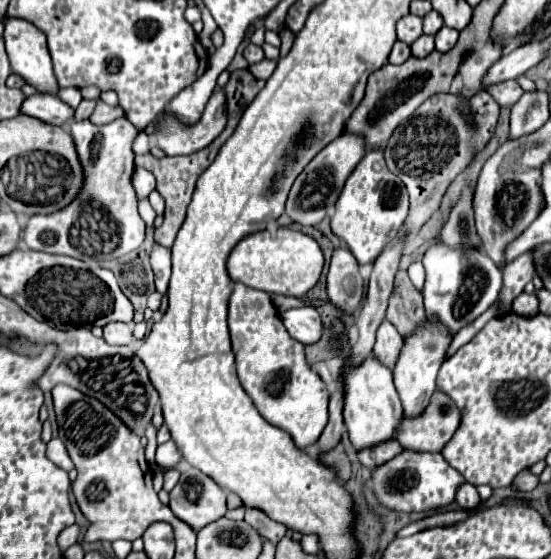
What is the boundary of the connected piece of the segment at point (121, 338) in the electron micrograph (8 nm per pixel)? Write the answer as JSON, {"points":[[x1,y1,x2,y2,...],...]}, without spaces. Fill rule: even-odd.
{"points":[[113,322,103,326,103,340,107,344,129,344,133,338,129,324,121,324,121,322]]}

